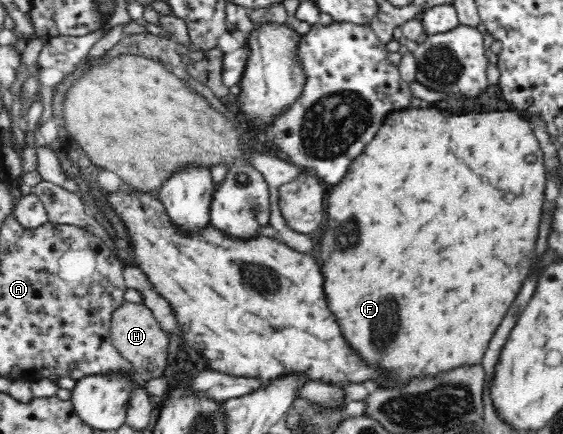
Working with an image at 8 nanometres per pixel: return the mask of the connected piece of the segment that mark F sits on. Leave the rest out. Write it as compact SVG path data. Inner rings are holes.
M407 109L407 111L395 110L388 113L384 118L383 125L380 125L379 131L375 134L375 137L367 143L363 155L359 154L357 159L354 159L347 169L347 175L337 184L329 188L327 195L327 231L321 239L320 257L323 261L321 266L322 276L325 279L325 299L327 299L327 307L329 311L337 317L337 323L341 327L341 333L343 337L347 339L349 347L355 351L355 353L363 353L363 361L367 363L367 367L379 367L383 369L385 373L385 379L380 383L371 383L370 387L374 389L387 388L393 389L393 387L399 387L399 385L405 385L407 381L411 381L413 377L417 379L427 379L427 377L435 377L443 371L449 371L449 369L457 369L457 367L463 367L463 365L477 365L481 363L483 355L485 355L485 349L493 337L493 333L497 331L497 325L503 321L507 309L511 307L513 303L513 297L521 291L521 285L523 281L527 279L529 271L525 267L531 265L535 253L531 253L535 249L535 241L537 241L537 233L539 233L539 219L543 215L543 199L545 199L545 167L543 167L543 151L529 127L529 121L521 117L521 113L517 111L493 111L493 113L473 113L473 115L449 115L449 113L443 113L443 111L437 111L437 109Z

